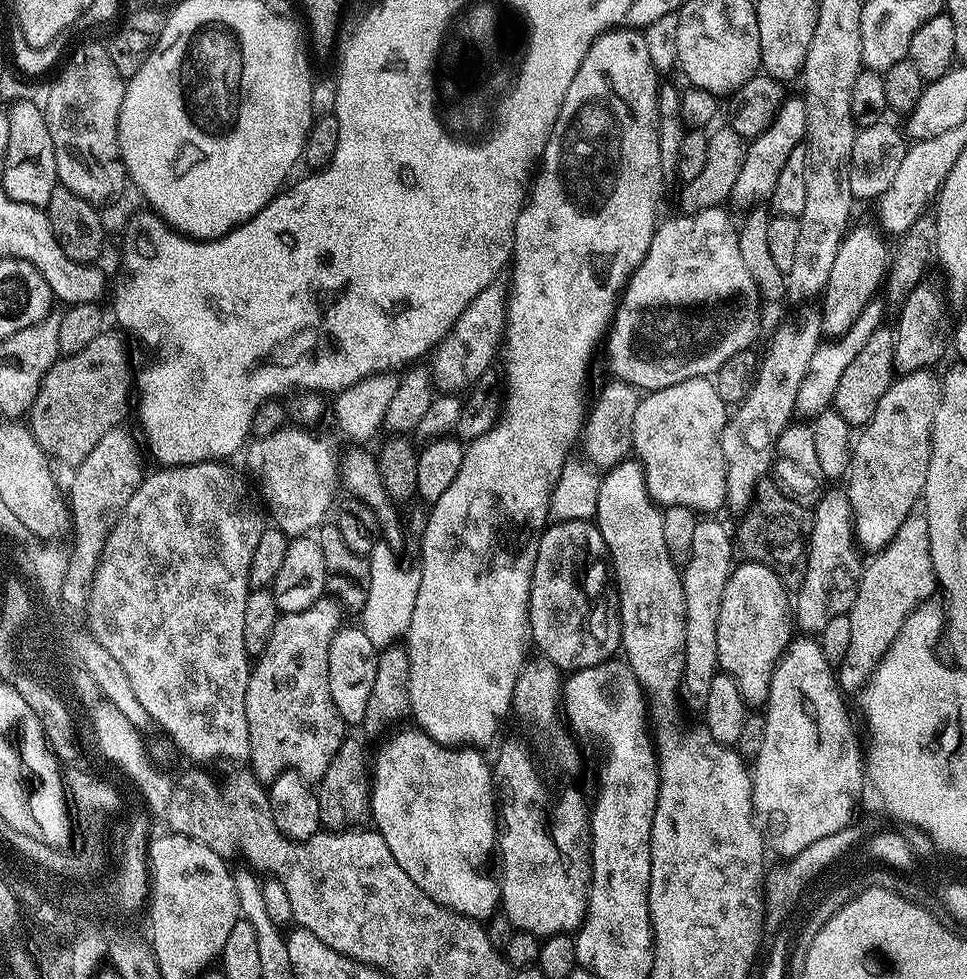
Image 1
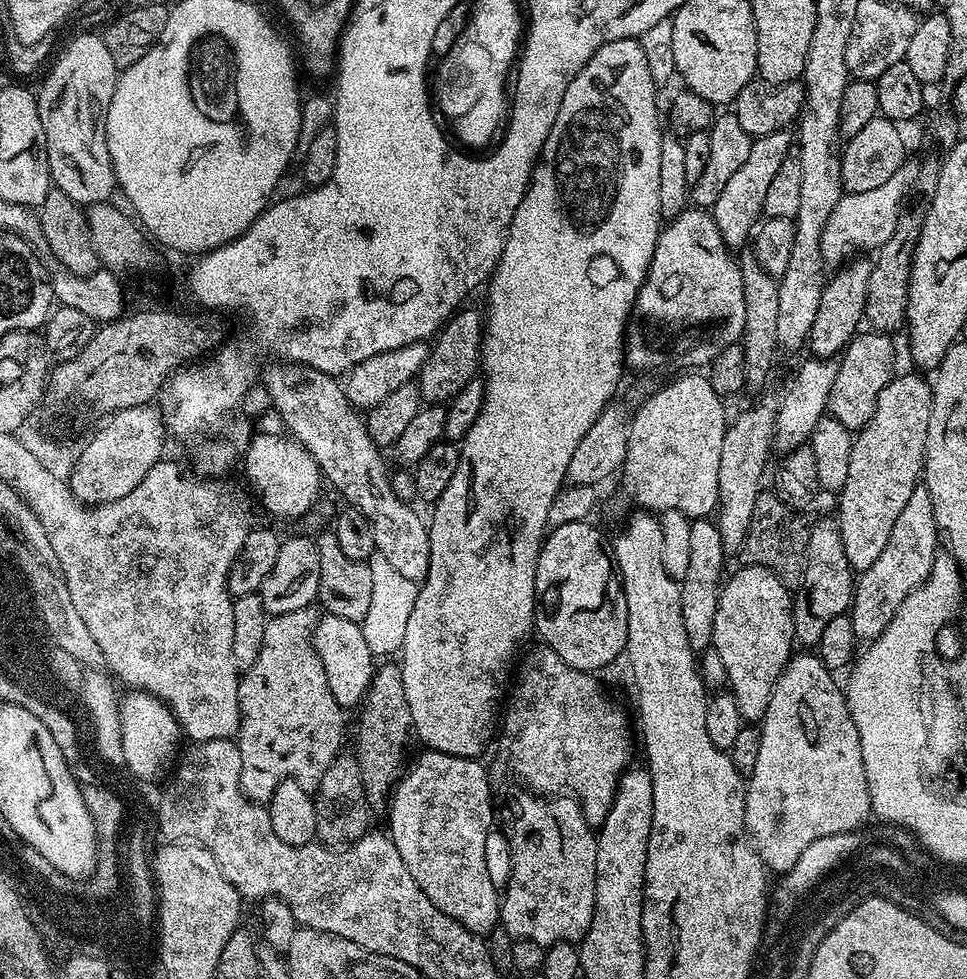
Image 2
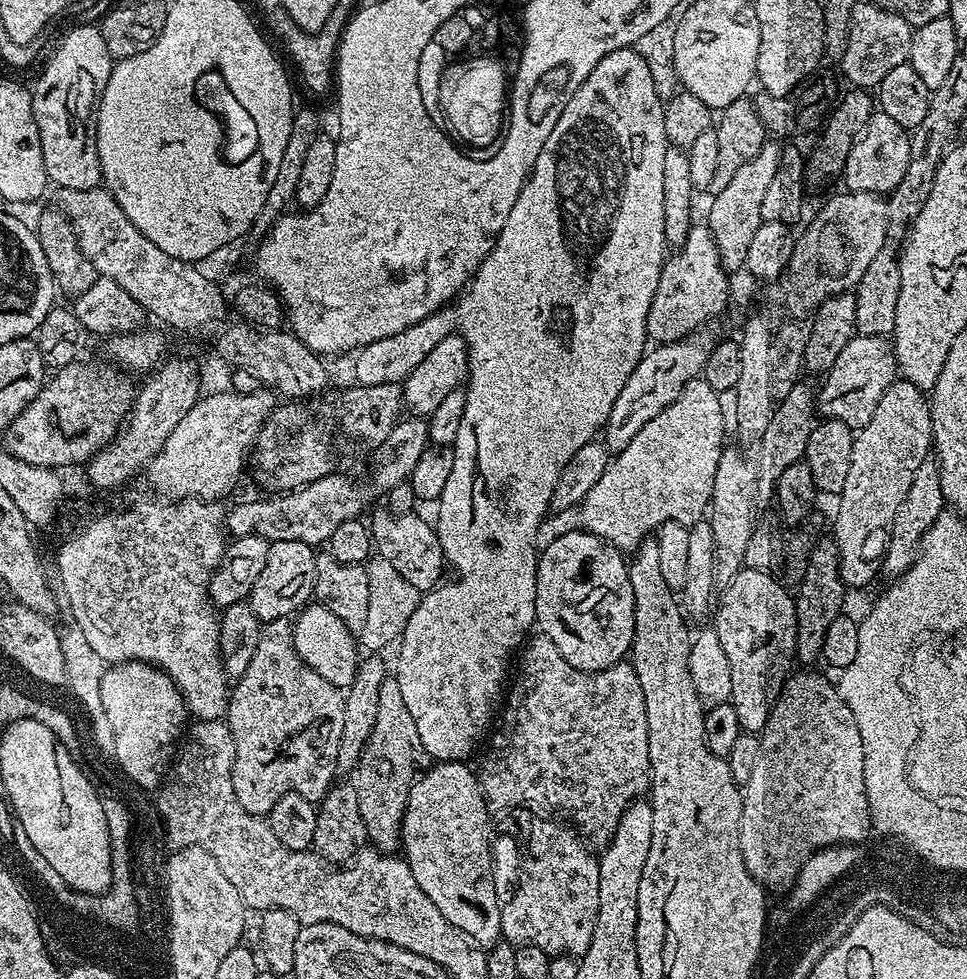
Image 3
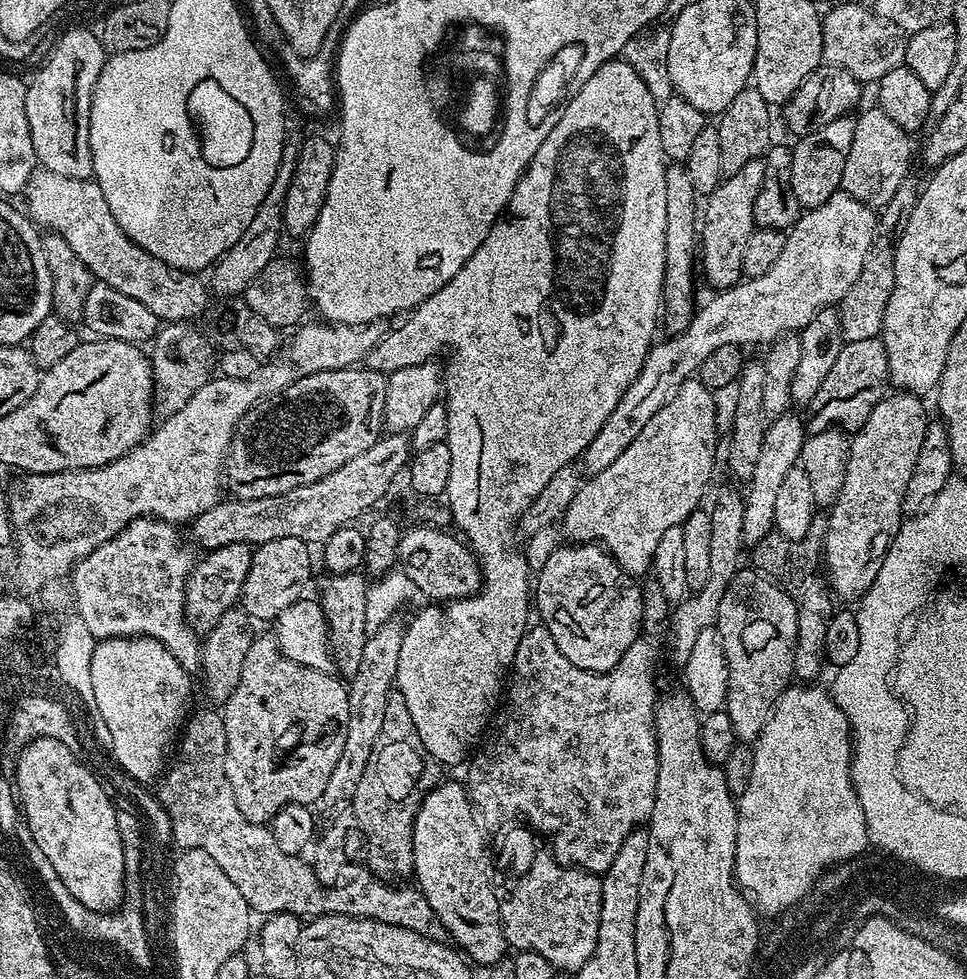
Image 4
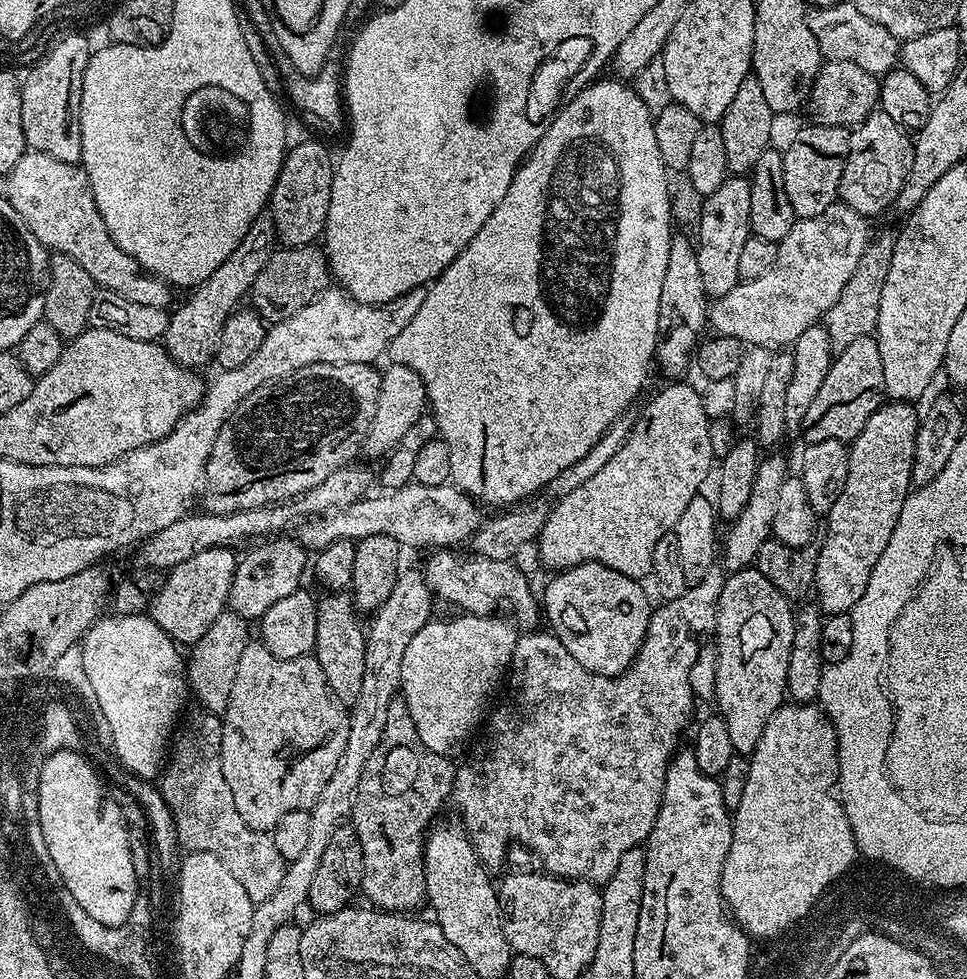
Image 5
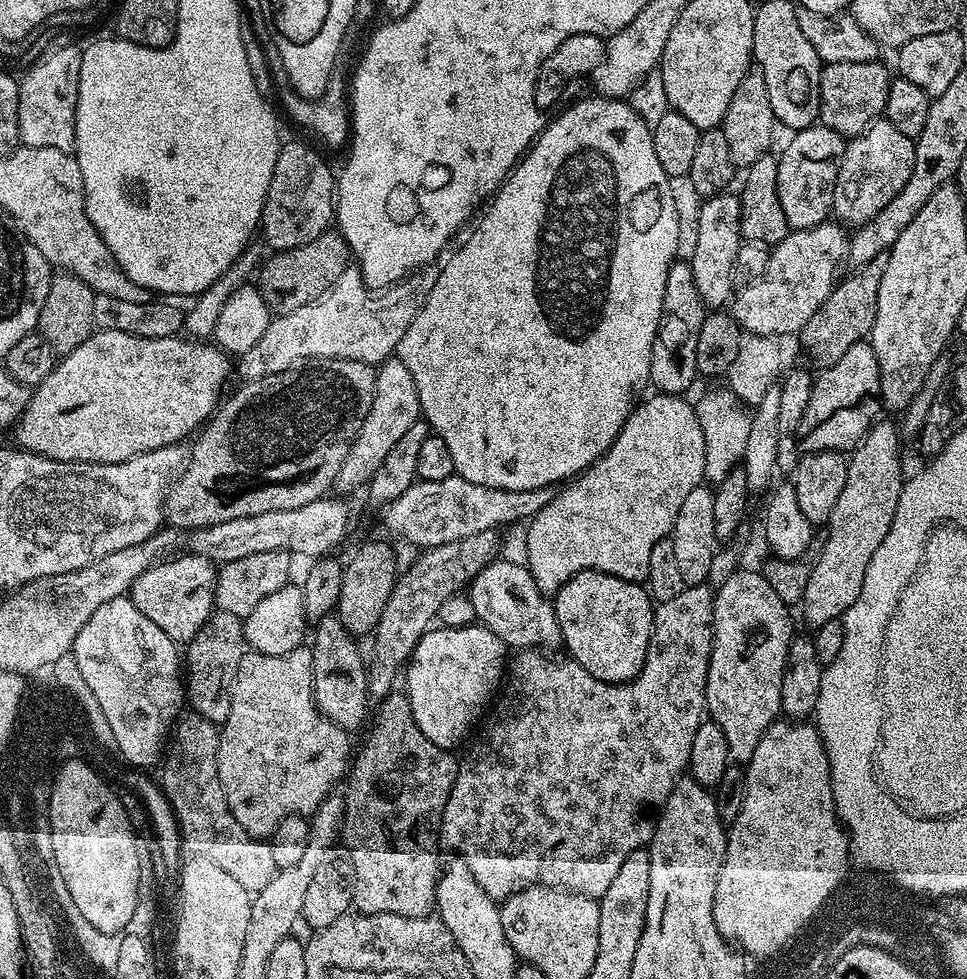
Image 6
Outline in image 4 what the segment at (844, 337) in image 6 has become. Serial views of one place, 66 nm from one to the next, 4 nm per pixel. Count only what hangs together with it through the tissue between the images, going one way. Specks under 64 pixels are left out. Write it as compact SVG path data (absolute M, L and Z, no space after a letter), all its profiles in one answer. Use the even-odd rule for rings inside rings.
M909 178L898 186L898 191L890 202L884 205L878 216L876 237L866 254L866 262L862 262L862 274L858 274L854 286L846 290L838 305L842 334L847 342L862 342L862 338L877 338L883 333L886 318L886 302L890 302L890 290L894 290L894 254L896 241L900 231L906 226L910 214L914 214L914 206L920 197L921 185Z

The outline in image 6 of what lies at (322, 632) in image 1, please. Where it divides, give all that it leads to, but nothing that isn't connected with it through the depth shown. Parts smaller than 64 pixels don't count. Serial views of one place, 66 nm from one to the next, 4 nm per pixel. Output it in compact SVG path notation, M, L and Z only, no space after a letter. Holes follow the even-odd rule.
M301 646L290 650L290 654L275 656L274 654L262 654L251 650L245 651L242 662L238 666L238 674L234 682L230 685L230 714L222 726L220 733L220 745L216 761L218 762L218 778L222 782L222 790L226 794L226 802L230 806L230 814L238 818L238 826L246 830L246 834L261 838L271 837L272 832L282 822L282 818L287 816L311 817L312 813L318 810L318 806L327 796L333 795L336 783L345 779L346 773L350 768L350 752L348 756L349 733L343 732L334 722L327 718L316 709L316 699L312 693L312 650L311 647Z

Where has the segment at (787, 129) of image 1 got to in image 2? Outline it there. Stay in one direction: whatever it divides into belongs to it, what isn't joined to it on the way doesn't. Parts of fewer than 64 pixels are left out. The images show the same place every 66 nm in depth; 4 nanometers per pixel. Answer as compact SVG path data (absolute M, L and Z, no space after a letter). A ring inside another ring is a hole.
M791 131L771 132L765 136L757 136L750 146L750 154L741 168L730 178L730 182L722 189L718 202L710 209L714 222L729 250L740 250L751 241L761 219L766 202L766 193L774 174L778 174L778 166L786 162L786 154L793 151L794 136Z

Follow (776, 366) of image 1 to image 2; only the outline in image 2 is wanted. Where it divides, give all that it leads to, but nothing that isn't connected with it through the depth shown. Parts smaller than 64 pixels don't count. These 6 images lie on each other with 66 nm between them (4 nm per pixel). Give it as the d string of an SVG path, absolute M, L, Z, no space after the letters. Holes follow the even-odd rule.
M770 403L760 404L757 408L745 407L741 411L740 417L738 419L731 421L729 423L728 429L724 431L724 437L722 438L722 458L718 458L718 507L714 513L714 523L718 534L722 534L722 546L724 547L725 553L732 554L732 552L739 553L744 547L744 539L746 534L750 530L750 518L754 518L754 502L758 502L758 494L762 490L762 485L760 484L764 480L764 467L768 464L768 448L770 452L770 445L772 444L772 435L774 434L774 426L776 425L776 409Z

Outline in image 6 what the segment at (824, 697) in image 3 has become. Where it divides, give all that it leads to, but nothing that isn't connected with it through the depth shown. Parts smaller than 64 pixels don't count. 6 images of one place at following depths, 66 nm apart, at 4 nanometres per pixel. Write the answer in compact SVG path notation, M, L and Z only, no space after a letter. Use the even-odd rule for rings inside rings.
M787 718L777 719L775 724L768 727L762 742L758 742L758 750L754 750L754 758L750 758L746 765L742 810L738 810L738 818L727 829L728 849L722 866L718 870L718 878L714 886L714 902L712 903L714 922L718 926L722 938L739 949L741 953L772 952L772 948L777 948L780 940L785 940L788 932L792 932L796 928L796 924L801 924L804 920L810 922L824 905L825 899L832 895L832 889L840 887L842 883L840 871L850 864L850 851L847 840L836 832L836 820L831 817L835 806L835 802L832 801L830 762L819 729L812 722L793 722Z

